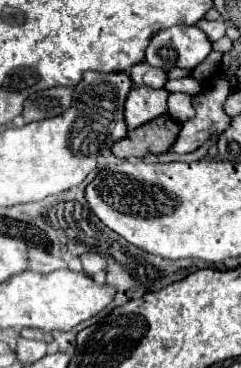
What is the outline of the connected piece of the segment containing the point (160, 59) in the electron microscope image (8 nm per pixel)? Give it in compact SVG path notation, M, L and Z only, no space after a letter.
M170 27L156 33L146 49L146 63L162 69L194 69L212 51L210 39L196 27Z

